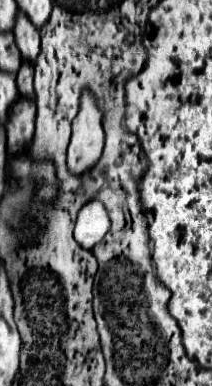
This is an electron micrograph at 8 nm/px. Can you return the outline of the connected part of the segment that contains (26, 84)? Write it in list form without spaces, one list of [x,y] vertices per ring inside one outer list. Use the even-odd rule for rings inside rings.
[[[27,61],[21,63],[21,69],[17,73],[17,87],[21,95],[33,97],[33,65],[27,65]]]

